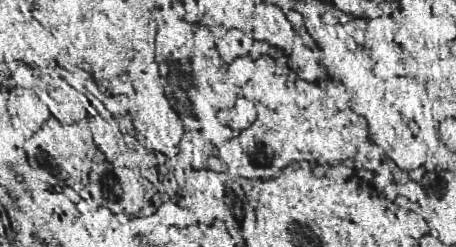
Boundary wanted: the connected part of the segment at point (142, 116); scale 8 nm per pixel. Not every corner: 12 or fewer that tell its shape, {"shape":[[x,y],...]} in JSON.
{"shape":[[132,63],[128,113],[138,143],[162,155],[184,135],[158,65]]}

